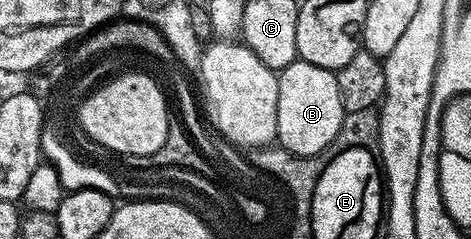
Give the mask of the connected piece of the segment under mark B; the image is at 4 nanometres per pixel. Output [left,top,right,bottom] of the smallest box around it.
[276,60,344,155]

